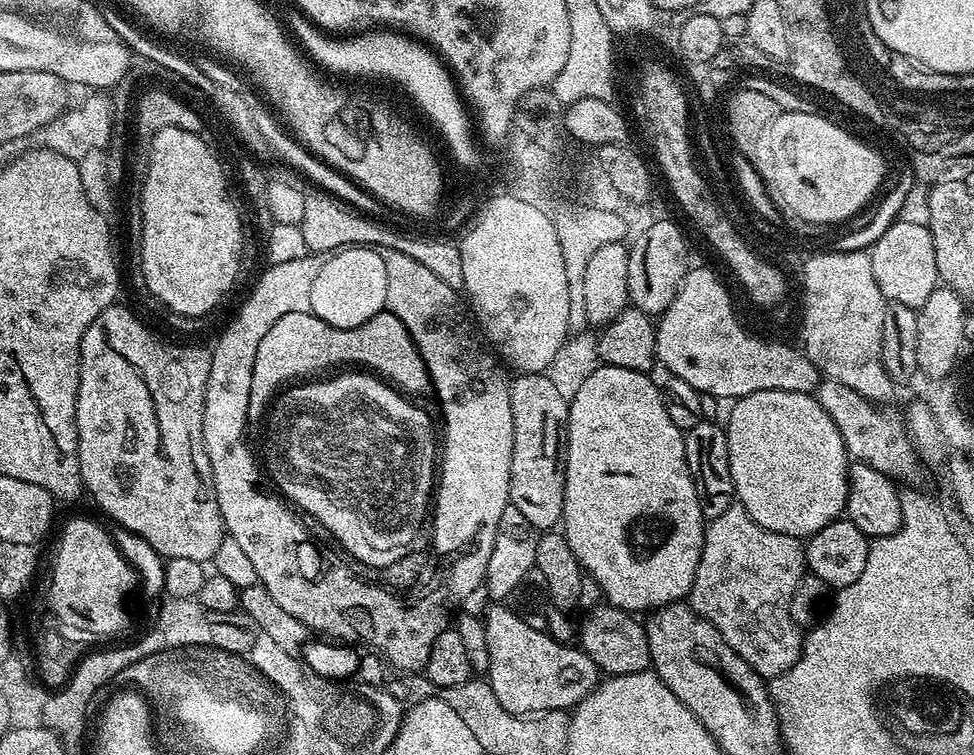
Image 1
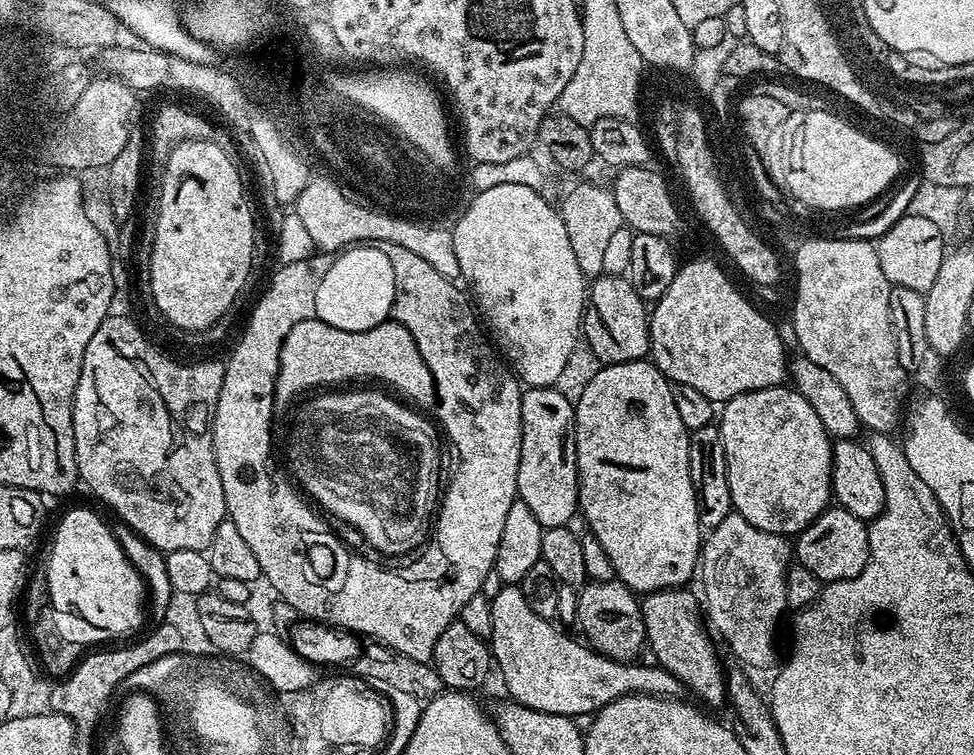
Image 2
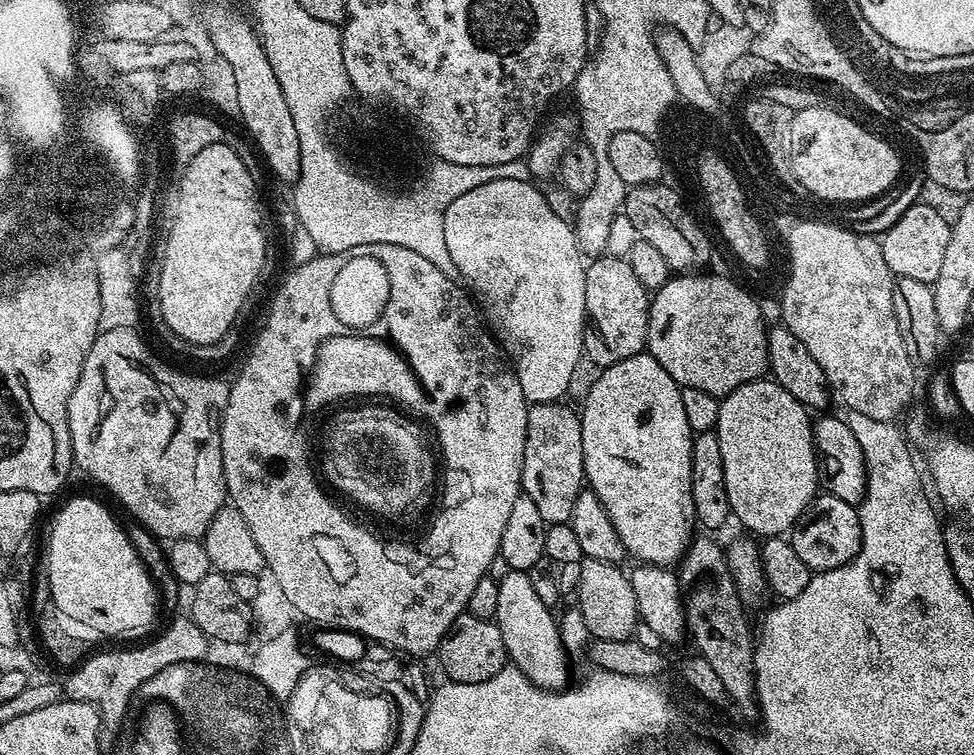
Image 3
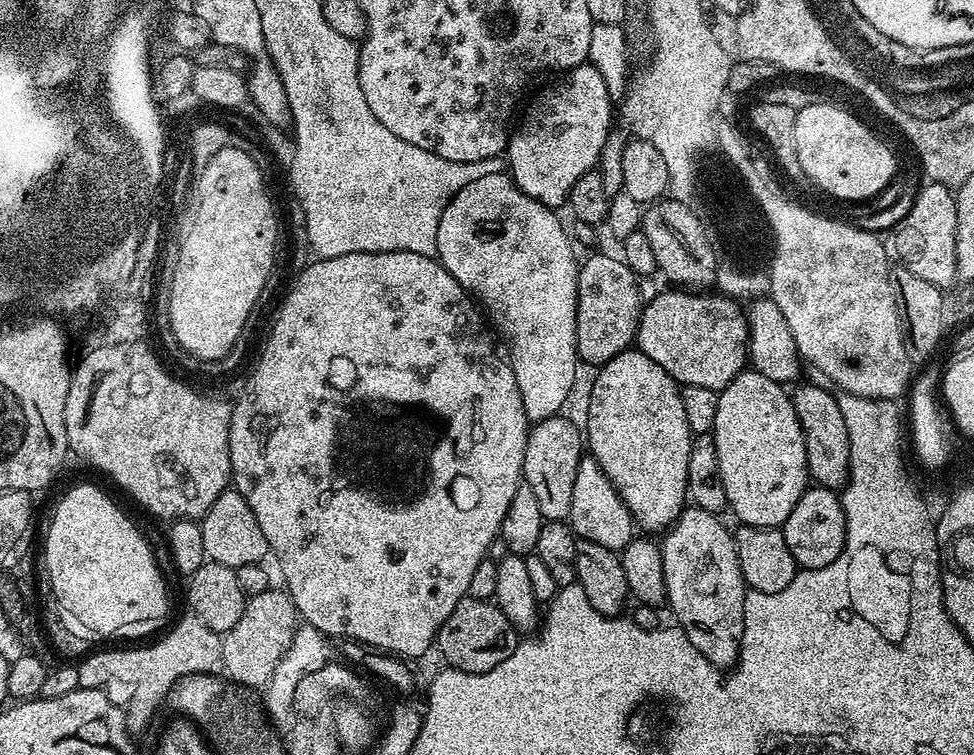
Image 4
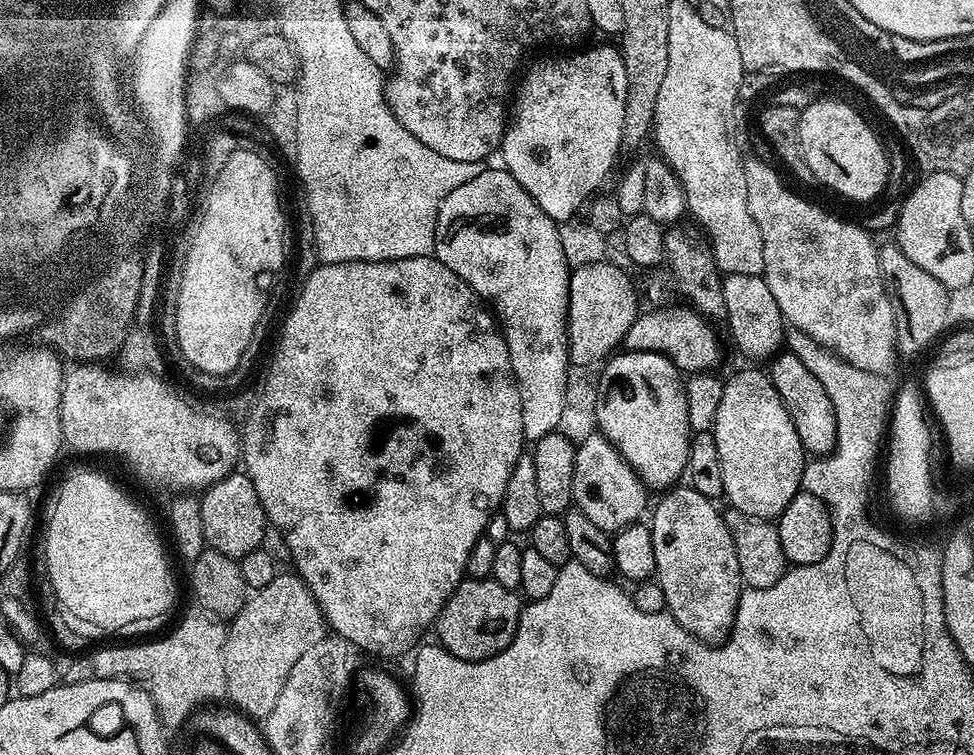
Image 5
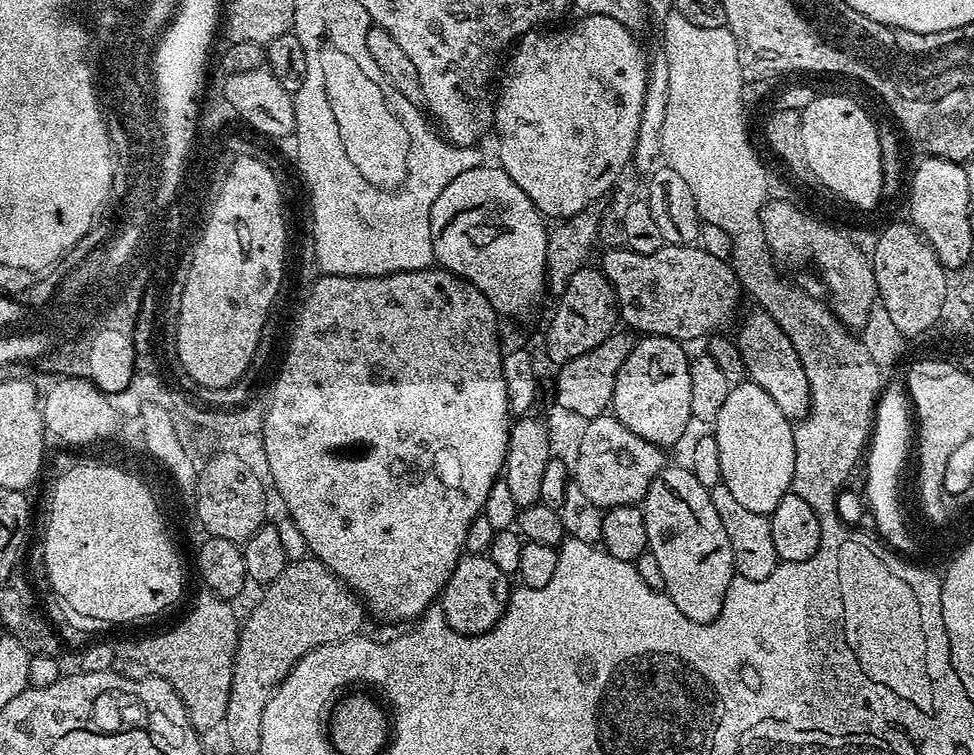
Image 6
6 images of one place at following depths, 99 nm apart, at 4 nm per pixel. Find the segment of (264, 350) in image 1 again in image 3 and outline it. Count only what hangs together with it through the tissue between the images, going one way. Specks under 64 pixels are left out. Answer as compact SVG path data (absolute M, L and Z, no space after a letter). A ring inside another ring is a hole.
M341 334L320 344L304 388L305 411L312 412L354 396L384 396L404 405L411 415L435 417L436 405L425 394L404 356L391 343L364 335L368 334Z

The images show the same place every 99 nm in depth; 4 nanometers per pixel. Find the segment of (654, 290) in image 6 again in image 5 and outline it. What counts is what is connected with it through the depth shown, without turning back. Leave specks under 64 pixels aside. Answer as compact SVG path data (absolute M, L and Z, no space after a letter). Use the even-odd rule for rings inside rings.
M729 272L723 277L721 288L726 302L726 324L732 331L732 340L737 350L749 356L752 362L767 361L777 355L786 340L786 321L763 275Z

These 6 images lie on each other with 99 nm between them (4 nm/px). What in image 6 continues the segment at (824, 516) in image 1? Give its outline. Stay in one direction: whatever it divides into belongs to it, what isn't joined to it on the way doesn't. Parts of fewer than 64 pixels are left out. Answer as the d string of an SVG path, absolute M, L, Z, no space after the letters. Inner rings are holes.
M749 379L733 384L718 413L714 435L722 461L720 479L734 499L754 514L771 517L773 510L792 487L794 478L794 424L782 414L774 398Z

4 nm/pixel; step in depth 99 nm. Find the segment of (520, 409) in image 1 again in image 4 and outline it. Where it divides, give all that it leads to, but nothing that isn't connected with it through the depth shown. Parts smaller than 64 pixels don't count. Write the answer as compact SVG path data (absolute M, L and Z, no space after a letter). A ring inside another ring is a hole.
M557 414L537 420L529 427L526 454L524 455L523 483L534 490L538 507L545 520L568 520L573 501L574 478L577 477L578 464L586 452L586 440L582 428L567 415Z

